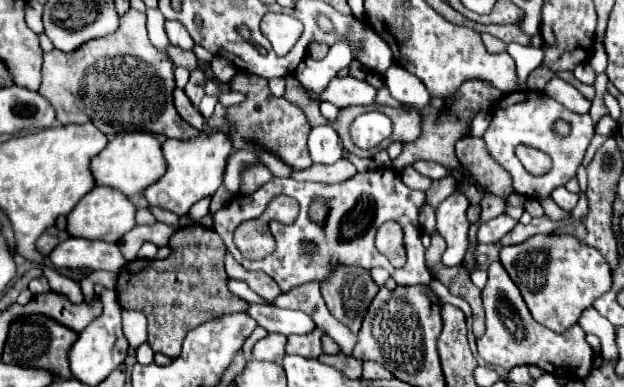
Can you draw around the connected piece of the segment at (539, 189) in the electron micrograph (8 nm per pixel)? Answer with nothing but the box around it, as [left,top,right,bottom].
[483,91,595,199]

